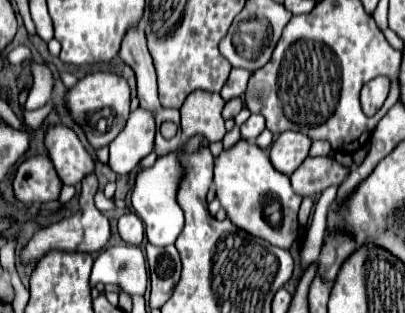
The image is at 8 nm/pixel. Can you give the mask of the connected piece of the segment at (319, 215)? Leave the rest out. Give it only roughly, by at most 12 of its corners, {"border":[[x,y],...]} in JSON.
{"border":[[328,187],[316,201],[312,225],[302,243],[302,263],[318,259],[328,211],[338,187]]}

